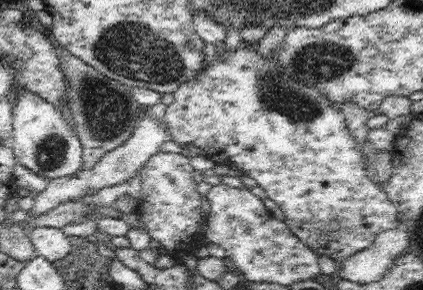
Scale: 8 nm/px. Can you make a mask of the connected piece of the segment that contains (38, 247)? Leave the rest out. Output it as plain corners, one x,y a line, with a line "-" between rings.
37,227
29,232
34,253
47,261
57,261
70,252
70,239
63,230
56,227

